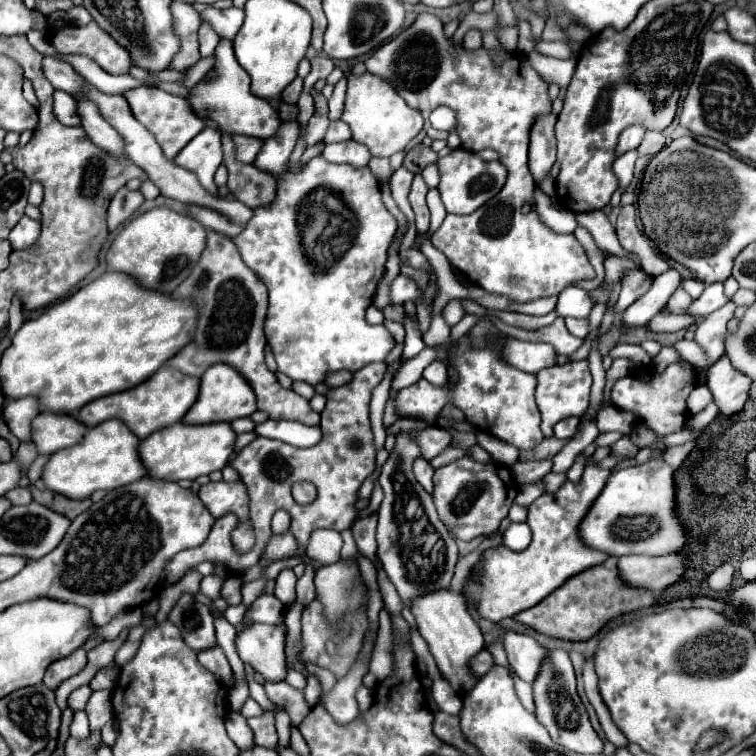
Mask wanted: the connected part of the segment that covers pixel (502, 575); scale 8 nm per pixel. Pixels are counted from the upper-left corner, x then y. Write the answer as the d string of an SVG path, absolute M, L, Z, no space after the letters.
M589 463L585 465L585 473L579 483L565 481L559 487L559 491L541 495L535 503L531 503L527 525L533 531L533 541L525 551L517 553L505 545L499 545L481 553L479 569L475 569L465 579L463 595L465 599L475 603L483 619L499 623L501 619L513 617L519 611L537 605L543 597L547 597L559 585L563 585L569 577L607 559L607 555L597 553L581 543L577 527L585 517L589 505L601 493L609 473L611 471L603 471L595 463Z

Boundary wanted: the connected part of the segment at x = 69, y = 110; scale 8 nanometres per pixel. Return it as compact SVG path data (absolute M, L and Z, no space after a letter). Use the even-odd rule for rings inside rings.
M55 91L53 99L55 99L53 111L59 117L59 121L69 127L79 125L79 113L75 113L75 99L73 97L67 95L65 91Z

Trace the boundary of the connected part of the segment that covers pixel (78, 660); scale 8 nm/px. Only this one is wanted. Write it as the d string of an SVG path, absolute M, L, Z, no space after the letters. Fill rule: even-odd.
M77 649L75 653L71 653L71 657L63 657L59 661L53 661L43 677L43 683L49 689L57 689L65 679L77 675L83 667L87 665L87 657L85 657L85 649Z

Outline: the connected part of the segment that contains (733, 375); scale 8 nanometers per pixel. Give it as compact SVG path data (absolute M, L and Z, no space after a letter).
M723 355L717 363L713 363L707 371L707 387L713 395L713 401L719 409L719 413L731 417L737 411L743 409L751 379L745 377L743 373L735 371L729 363L729 359Z

